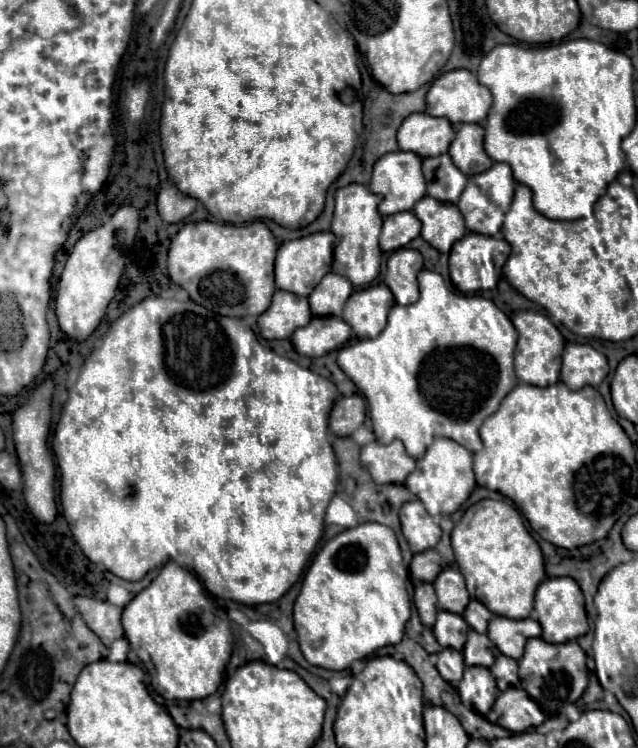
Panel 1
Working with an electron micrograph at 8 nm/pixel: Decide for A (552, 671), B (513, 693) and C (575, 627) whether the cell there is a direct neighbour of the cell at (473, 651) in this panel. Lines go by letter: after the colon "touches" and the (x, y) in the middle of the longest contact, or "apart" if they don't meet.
A: apart
B: apart
C: apart

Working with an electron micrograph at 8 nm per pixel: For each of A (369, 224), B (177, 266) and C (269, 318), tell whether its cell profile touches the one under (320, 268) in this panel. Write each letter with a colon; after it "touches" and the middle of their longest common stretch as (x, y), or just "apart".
A: touches (332, 249)
B: touches (274, 267)
C: touches (292, 292)

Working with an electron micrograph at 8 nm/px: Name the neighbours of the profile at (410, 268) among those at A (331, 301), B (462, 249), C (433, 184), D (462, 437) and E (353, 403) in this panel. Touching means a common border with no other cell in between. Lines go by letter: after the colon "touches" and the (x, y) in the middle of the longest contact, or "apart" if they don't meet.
A: apart
B: apart
C: apart
D: touches (418, 292)
E: apart

